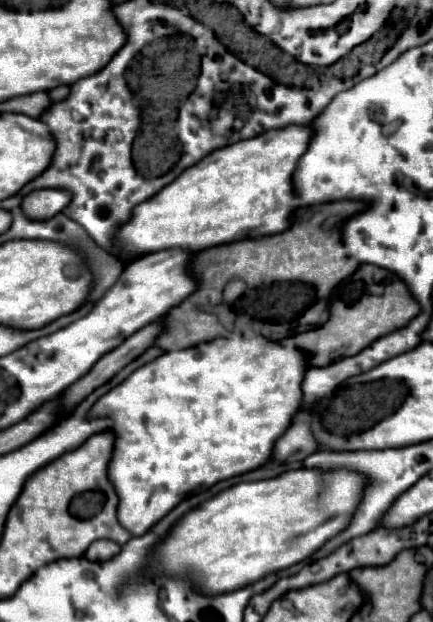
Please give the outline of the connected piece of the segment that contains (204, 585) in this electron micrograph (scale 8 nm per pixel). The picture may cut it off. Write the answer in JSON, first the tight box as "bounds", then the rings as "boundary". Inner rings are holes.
{"bounds":[151,468,367,594],"boundary":[[[299,468],[283,472],[271,480],[235,484],[219,492],[215,498],[203,502],[201,506],[189,510],[189,514],[185,514],[175,524],[175,530],[167,534],[167,542],[155,550],[155,566],[151,566],[151,572],[159,574],[159,570],[163,570],[171,576],[191,578],[203,594],[223,594],[253,584],[271,572],[289,568],[309,558],[327,540],[341,534],[351,524],[367,484],[367,476],[351,468]]]}

